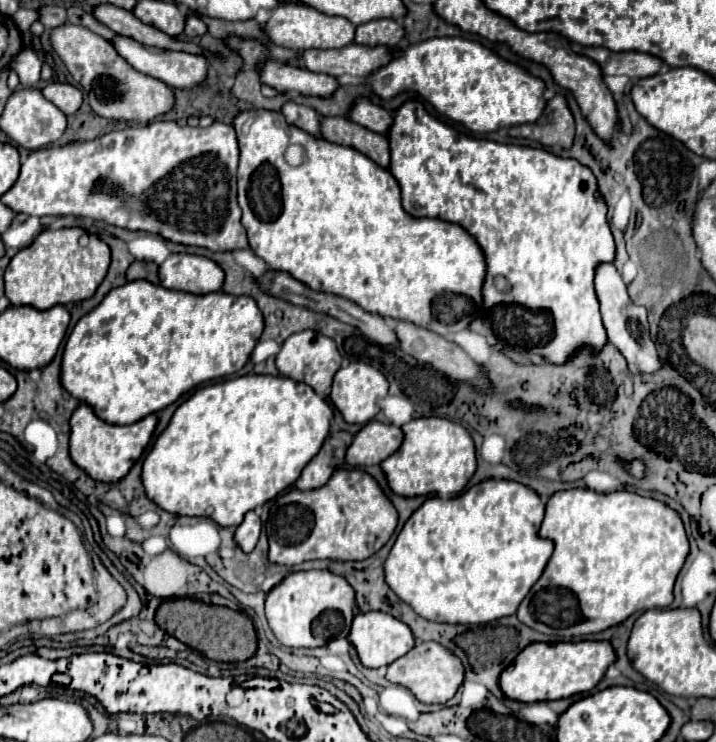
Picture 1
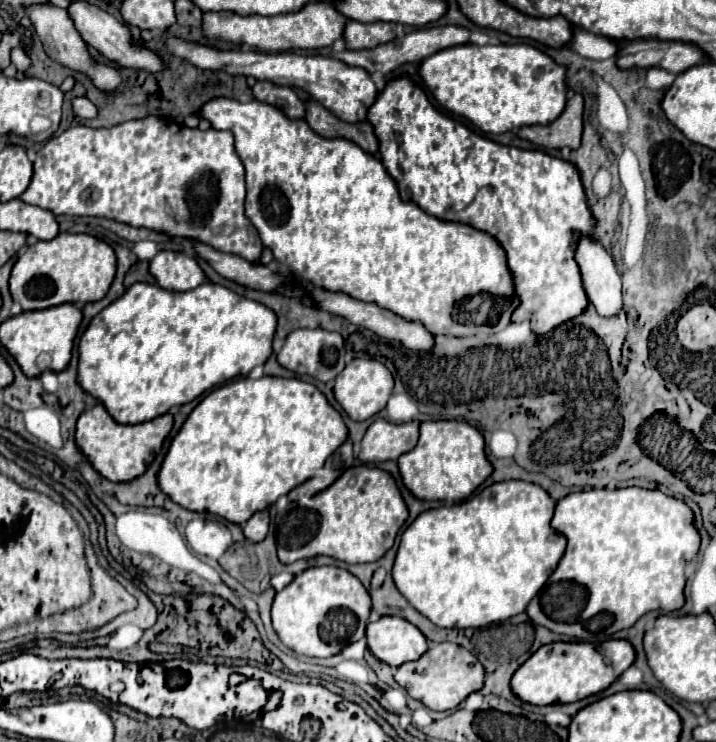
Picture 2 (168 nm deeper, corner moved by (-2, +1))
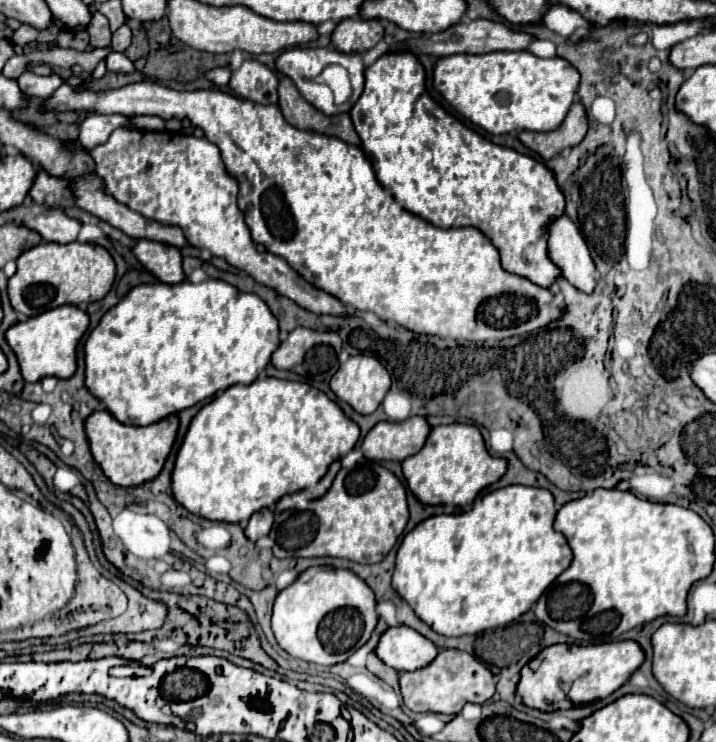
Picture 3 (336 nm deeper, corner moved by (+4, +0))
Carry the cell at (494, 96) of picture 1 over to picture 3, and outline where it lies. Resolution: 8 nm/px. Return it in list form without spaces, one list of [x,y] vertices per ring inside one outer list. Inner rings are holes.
[[[495,51],[485,55],[441,57],[433,71],[435,89],[467,119],[489,133],[547,133],[557,129],[579,87],[579,71],[565,59],[543,59],[529,51]]]

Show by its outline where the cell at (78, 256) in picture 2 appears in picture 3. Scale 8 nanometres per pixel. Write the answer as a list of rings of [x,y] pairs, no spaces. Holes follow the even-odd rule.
[[[39,243],[17,259],[17,273],[9,279],[7,291],[15,311],[35,317],[61,305],[93,303],[107,295],[115,281],[115,261],[107,249],[91,243]]]

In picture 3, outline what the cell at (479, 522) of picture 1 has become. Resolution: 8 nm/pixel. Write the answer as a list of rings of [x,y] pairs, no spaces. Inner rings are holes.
[[[509,485],[497,491],[491,491],[483,497],[479,497],[465,513],[459,515],[435,515],[429,517],[425,521],[421,521],[413,531],[409,531],[397,551],[397,561],[395,561],[395,573],[393,573],[393,589],[411,605],[411,609],[417,613],[417,617],[421,621],[425,621],[433,631],[445,635],[445,637],[459,637],[459,635],[477,635],[483,633],[487,629],[495,629],[501,625],[507,625],[511,621],[515,621],[517,617],[521,617],[523,613],[527,613],[543,595],[543,591],[571,565],[573,559],[573,551],[567,545],[567,539],[553,531],[553,521],[555,521],[555,503],[553,503],[553,495],[547,489],[541,487],[527,487],[527,485]]]

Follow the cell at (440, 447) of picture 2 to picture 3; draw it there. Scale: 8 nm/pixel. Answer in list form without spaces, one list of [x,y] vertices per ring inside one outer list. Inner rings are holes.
[[[455,423],[433,427],[425,447],[403,461],[403,475],[413,495],[425,505],[467,507],[489,485],[497,483],[507,471],[507,459],[491,457],[475,425]]]

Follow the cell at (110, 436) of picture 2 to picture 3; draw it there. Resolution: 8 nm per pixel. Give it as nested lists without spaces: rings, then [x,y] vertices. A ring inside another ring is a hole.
[[[95,411],[89,415],[89,421],[85,423],[85,431],[91,443],[91,453],[95,461],[101,465],[103,473],[121,487],[135,487],[145,481],[155,479],[175,443],[179,429],[179,417],[169,415],[161,419],[159,423],[147,425],[147,427],[133,427],[133,425],[123,425],[119,423],[109,411]]]

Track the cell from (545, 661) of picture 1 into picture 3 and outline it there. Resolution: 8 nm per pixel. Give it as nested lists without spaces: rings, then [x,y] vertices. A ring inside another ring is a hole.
[[[635,641],[595,644],[555,644],[543,649],[525,669],[521,671],[521,681],[517,693],[527,707],[539,711],[557,711],[585,705],[597,699],[605,699],[615,693],[637,667],[645,661],[645,653]]]

